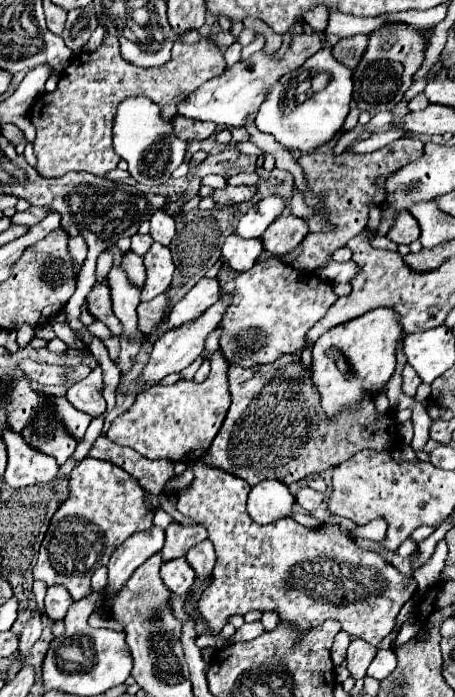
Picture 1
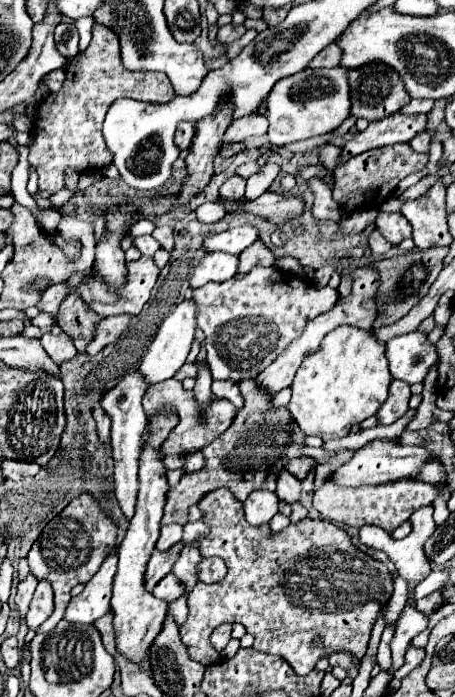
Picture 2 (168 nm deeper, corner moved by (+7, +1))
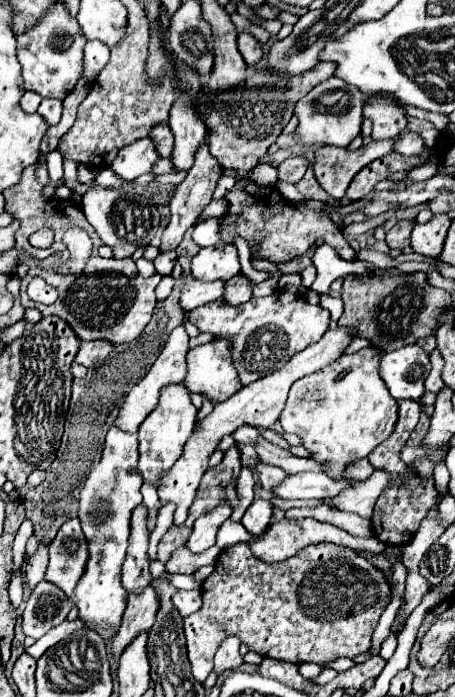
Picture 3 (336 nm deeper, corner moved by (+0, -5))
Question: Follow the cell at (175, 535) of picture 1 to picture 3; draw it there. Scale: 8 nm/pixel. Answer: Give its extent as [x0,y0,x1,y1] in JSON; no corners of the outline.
[113,588,159,658]

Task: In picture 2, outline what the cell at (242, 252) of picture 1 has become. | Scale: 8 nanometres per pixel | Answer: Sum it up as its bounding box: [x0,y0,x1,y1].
[190,254,238,290]

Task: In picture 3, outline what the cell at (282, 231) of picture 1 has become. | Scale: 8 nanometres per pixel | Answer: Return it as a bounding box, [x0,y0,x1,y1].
[223,272,253,306]

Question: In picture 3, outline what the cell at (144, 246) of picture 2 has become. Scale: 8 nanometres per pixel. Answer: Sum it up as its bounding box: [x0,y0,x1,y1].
[153,250,177,274]

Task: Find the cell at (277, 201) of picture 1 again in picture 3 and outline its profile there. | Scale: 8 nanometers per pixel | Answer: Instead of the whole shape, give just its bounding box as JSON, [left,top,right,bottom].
[191,244,241,280]

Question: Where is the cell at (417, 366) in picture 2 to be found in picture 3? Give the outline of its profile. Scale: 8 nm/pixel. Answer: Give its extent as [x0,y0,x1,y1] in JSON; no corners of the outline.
[379,344,431,400]

